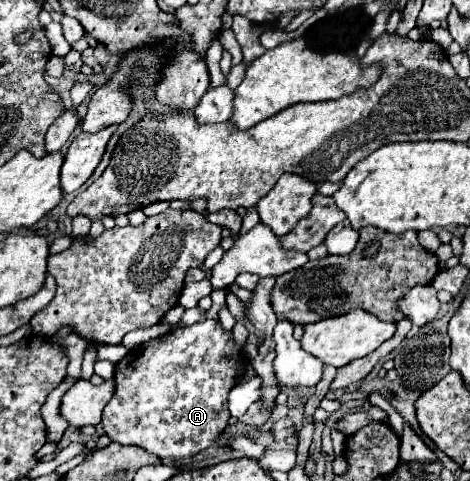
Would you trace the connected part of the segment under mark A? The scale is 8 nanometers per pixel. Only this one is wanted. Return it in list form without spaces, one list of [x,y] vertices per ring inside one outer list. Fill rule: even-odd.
[[[212,319],[200,321],[192,327],[172,329],[162,337],[150,339],[130,349],[128,355],[116,363],[116,391],[102,411],[102,427],[112,441],[124,445],[142,445],[162,459],[182,461],[194,457],[203,449],[212,447],[228,425],[228,391],[236,385],[242,361],[248,359],[232,341],[232,333],[224,333],[222,325]]]

